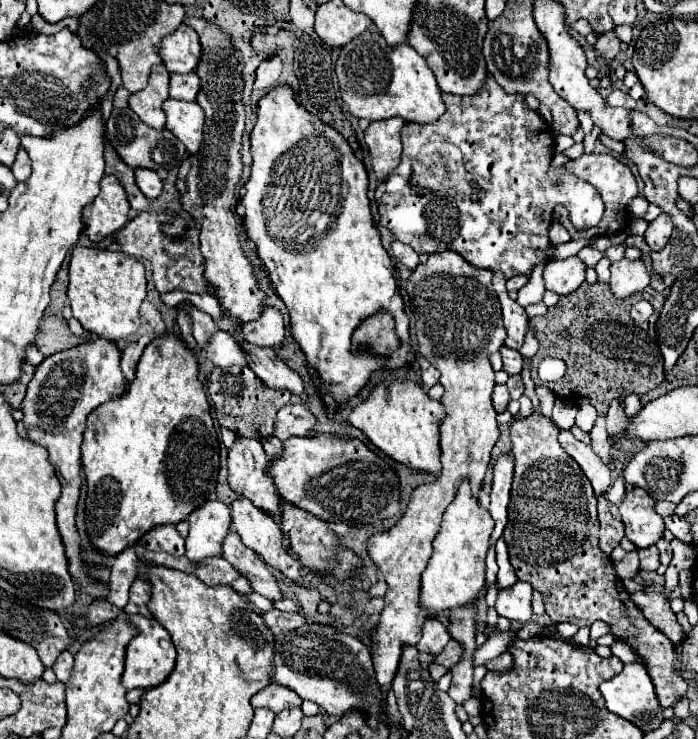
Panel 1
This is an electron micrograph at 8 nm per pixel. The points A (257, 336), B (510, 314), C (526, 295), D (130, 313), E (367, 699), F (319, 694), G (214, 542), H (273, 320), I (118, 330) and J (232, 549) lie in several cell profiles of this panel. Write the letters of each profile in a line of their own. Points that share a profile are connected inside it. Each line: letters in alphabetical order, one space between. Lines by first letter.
A H
B
C
D I
E F
G
J

